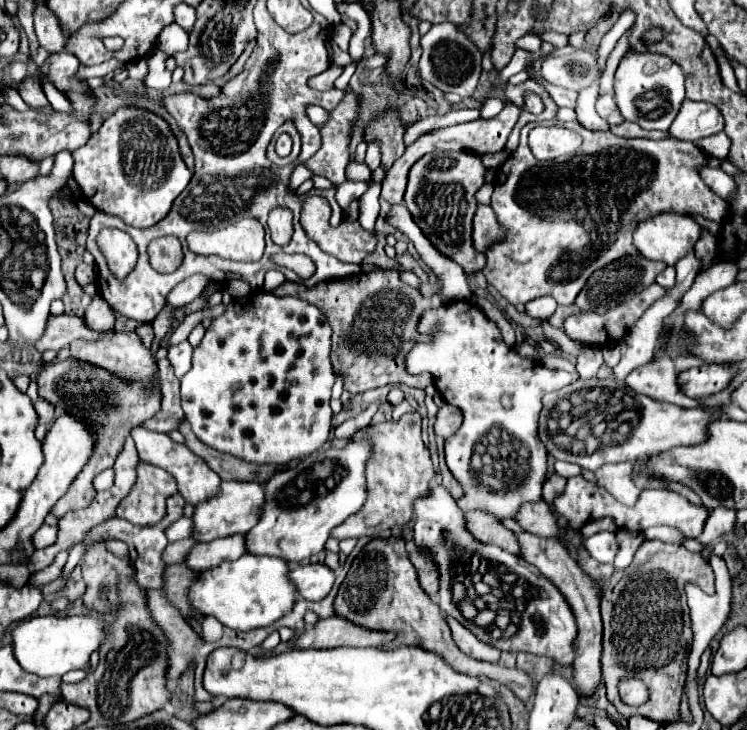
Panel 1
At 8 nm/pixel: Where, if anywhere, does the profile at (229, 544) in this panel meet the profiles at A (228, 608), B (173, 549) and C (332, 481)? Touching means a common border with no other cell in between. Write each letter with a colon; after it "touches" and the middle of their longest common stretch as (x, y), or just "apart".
A: touches (223, 563)
B: touches (189, 551)
C: touches (245, 543)

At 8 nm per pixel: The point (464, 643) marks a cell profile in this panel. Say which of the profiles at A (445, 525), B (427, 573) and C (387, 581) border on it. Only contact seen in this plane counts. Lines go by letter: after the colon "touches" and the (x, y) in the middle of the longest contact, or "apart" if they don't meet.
A: touches (472, 632)
B: apart
C: touches (460, 649)

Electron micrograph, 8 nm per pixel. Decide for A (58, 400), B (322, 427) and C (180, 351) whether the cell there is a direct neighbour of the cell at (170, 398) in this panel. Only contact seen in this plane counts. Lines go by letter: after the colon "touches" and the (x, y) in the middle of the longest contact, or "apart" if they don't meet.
A: touches (157, 411)
B: touches (180, 398)
C: touches (172, 367)

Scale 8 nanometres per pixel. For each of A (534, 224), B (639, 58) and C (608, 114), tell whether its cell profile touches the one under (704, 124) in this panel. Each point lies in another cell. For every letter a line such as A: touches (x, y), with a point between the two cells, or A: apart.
A: touches (681, 139)
B: touches (676, 115)
C: apart

